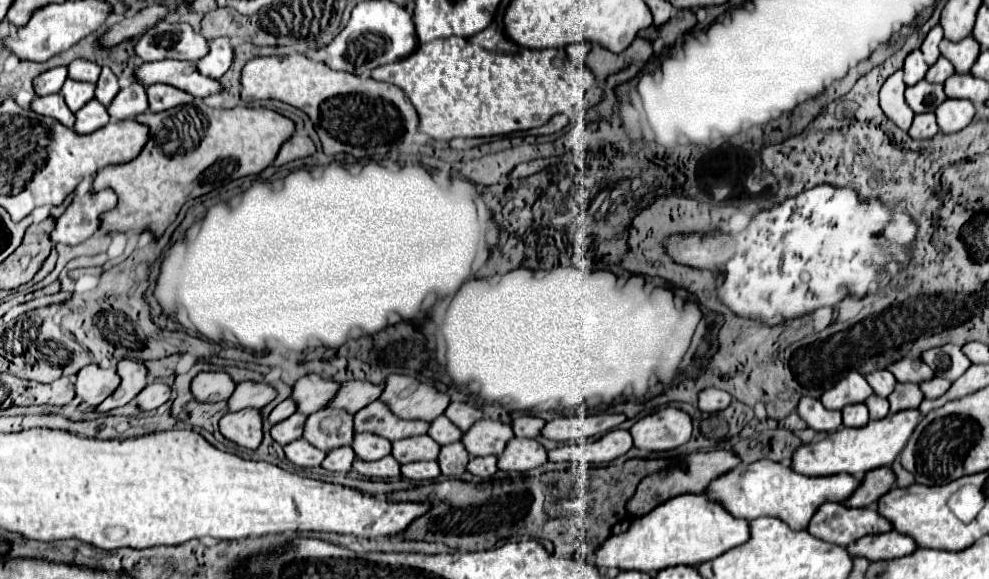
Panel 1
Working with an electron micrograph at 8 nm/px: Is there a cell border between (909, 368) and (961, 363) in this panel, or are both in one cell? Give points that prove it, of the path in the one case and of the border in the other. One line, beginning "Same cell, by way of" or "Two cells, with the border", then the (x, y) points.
Two cells, with the border (921, 358), (927, 365), (929, 365), (929, 367), (931, 367), (931, 369), (933, 369), (936, 376)

